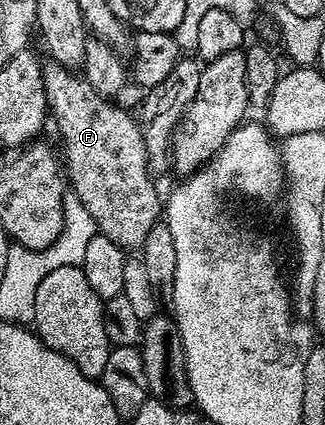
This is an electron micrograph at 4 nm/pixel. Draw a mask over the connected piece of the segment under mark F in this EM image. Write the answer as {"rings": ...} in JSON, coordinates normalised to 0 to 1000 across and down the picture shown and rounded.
{"rings":[[[154,144],[132,155],[129,179],[148,271],[182,294],[185,355],[197,367],[197,412],[212,447],[283,506],[311,553],[332,558],[378,593],[422,593],[443,576],[443,558],[455,558],[455,539],[492,515],[492,468],[486,478],[486,449],[455,398],[428,282],[415,273],[409,280],[382,254],[360,252],[360,240],[302,219],[237,165]]]}

